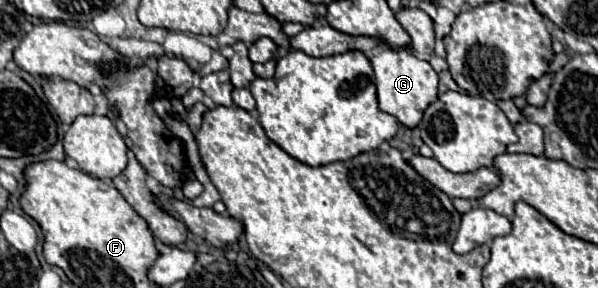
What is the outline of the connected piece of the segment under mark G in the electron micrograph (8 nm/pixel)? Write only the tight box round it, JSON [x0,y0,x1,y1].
[371,48,437,128]

